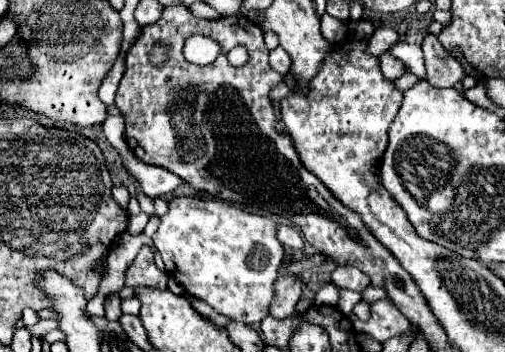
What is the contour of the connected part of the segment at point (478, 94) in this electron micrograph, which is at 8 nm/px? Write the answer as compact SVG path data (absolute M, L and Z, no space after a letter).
M483 83L480 85L476 84L471 91L467 91L467 97L469 97L473 103L477 103L477 105L487 105L487 103L489 103L487 91L485 91Z

